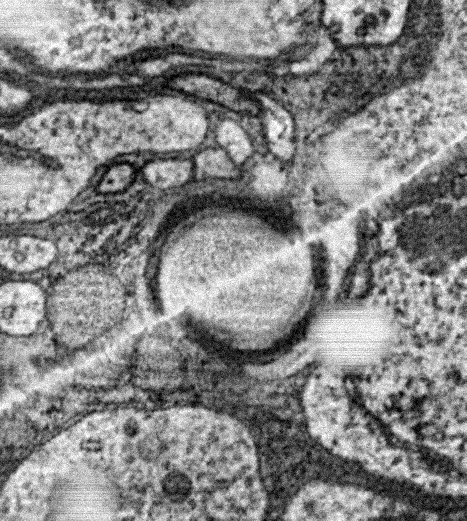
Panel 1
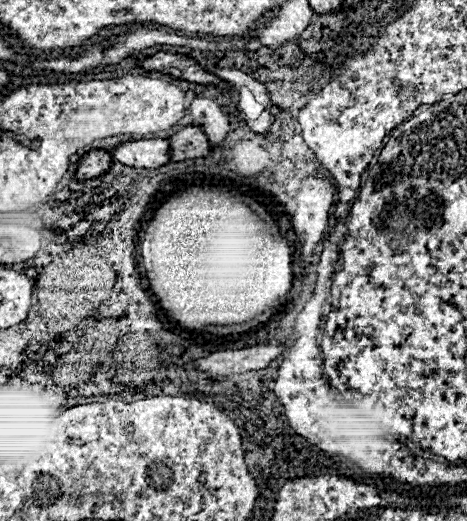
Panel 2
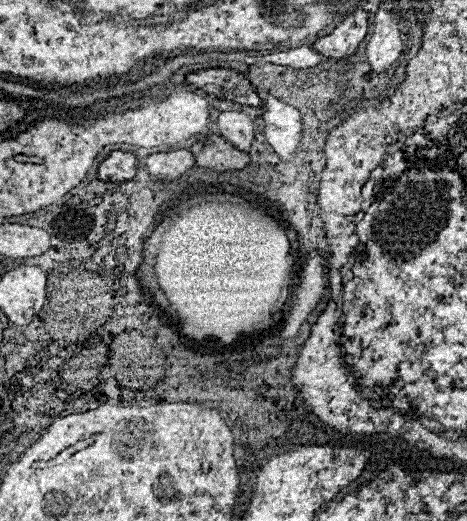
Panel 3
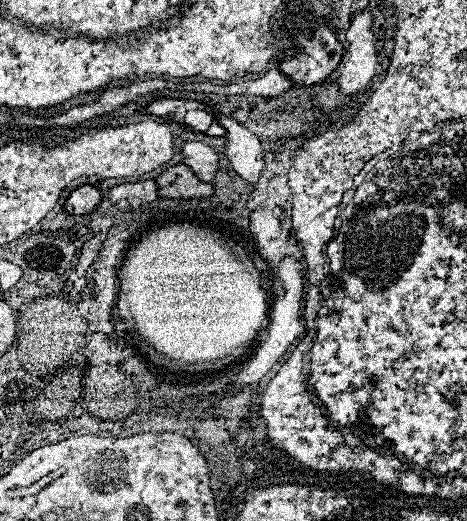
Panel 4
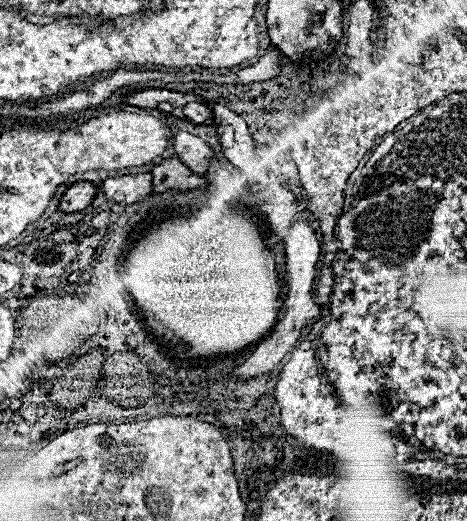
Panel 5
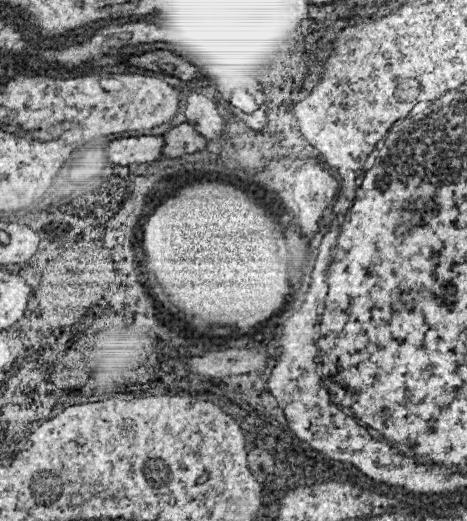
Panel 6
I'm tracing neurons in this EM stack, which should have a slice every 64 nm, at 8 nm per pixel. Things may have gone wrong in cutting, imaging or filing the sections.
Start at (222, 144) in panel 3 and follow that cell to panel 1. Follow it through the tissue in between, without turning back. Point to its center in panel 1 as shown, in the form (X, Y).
(213, 163)

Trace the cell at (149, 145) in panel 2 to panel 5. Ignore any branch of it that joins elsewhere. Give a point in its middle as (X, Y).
(124, 191)

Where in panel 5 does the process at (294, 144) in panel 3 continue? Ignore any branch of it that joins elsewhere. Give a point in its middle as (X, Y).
(243, 155)

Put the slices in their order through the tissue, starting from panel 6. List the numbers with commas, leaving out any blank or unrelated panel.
6, 2, 1, 5, 4, 3

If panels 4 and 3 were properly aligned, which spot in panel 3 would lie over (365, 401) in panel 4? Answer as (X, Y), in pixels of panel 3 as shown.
(391, 371)

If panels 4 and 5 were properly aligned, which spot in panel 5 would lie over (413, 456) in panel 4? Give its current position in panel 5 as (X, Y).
(432, 433)

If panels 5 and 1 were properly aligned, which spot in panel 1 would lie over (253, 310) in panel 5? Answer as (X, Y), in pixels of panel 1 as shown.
(289, 308)

